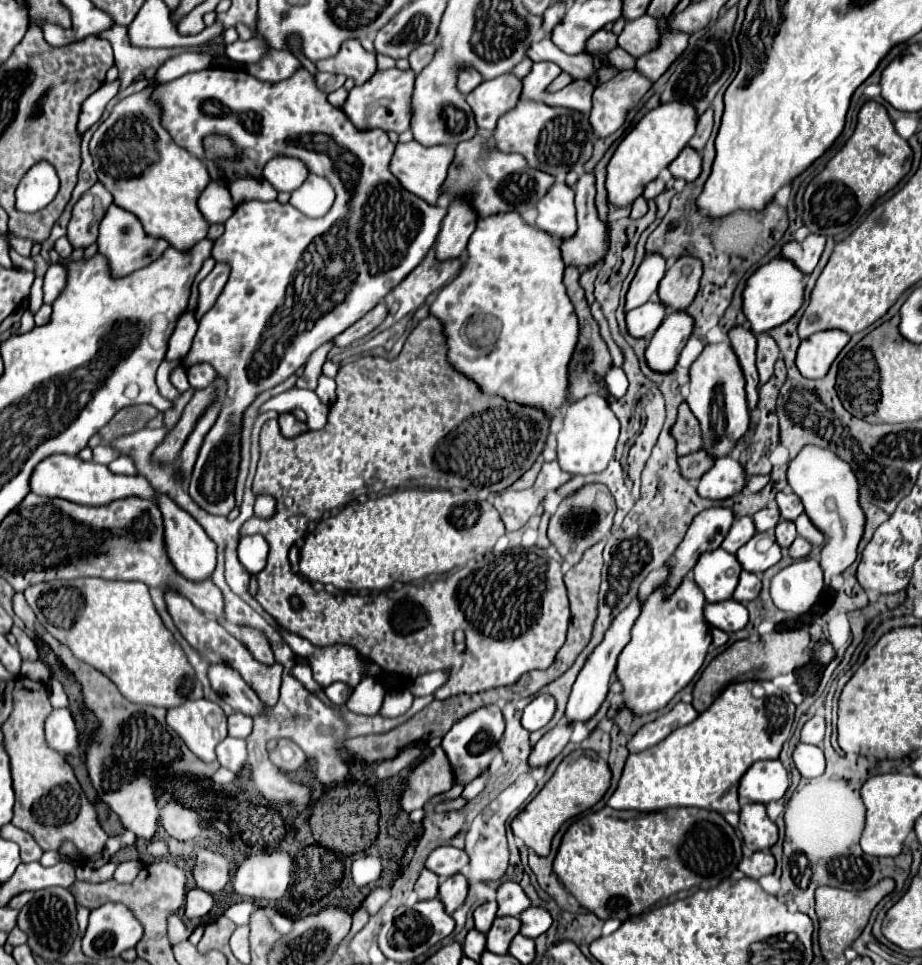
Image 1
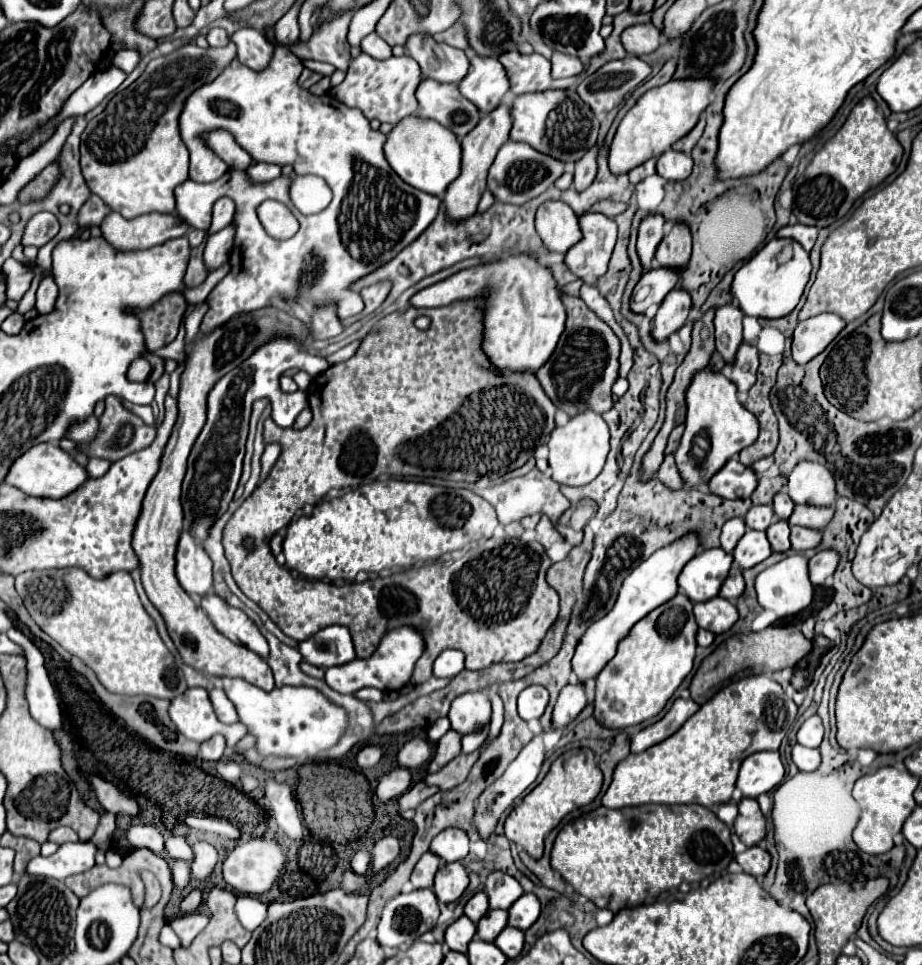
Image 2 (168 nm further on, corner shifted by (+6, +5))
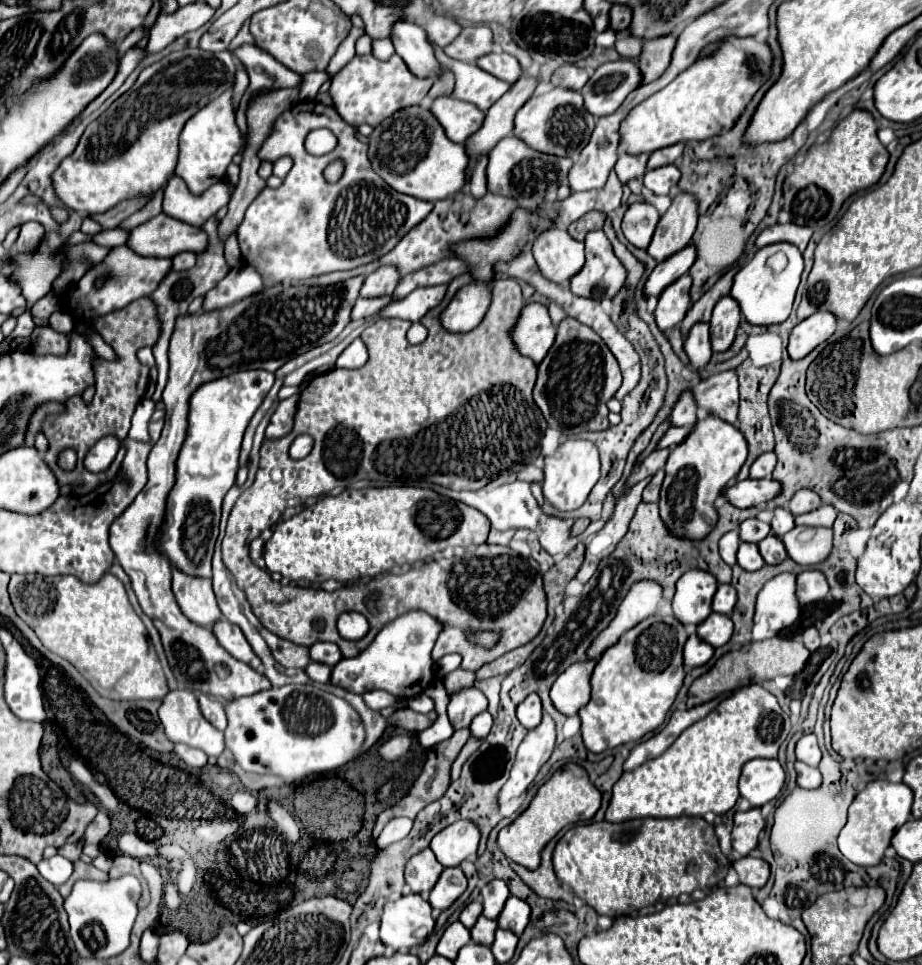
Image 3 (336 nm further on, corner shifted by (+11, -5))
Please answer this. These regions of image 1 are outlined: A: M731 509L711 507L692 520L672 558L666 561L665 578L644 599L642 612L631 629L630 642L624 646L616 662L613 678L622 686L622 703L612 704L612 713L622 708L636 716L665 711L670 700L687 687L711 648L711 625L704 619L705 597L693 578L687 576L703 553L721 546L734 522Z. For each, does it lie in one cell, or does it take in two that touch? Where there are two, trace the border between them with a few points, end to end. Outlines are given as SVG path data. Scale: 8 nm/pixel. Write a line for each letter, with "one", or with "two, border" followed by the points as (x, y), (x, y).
A: two, border (686, 575), (678, 587), (665, 598), (658, 591), (654, 591)

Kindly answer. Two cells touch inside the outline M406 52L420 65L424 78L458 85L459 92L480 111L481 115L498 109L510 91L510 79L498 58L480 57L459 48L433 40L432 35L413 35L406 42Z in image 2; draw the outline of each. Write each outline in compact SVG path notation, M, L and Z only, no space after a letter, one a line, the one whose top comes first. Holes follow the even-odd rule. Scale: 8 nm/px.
M413 35L406 52L420 65L424 78L457 85L470 69L469 52L433 40L432 35Z
M469 54L470 69L457 85L459 92L481 115L498 109L510 91L510 79L498 58Z

